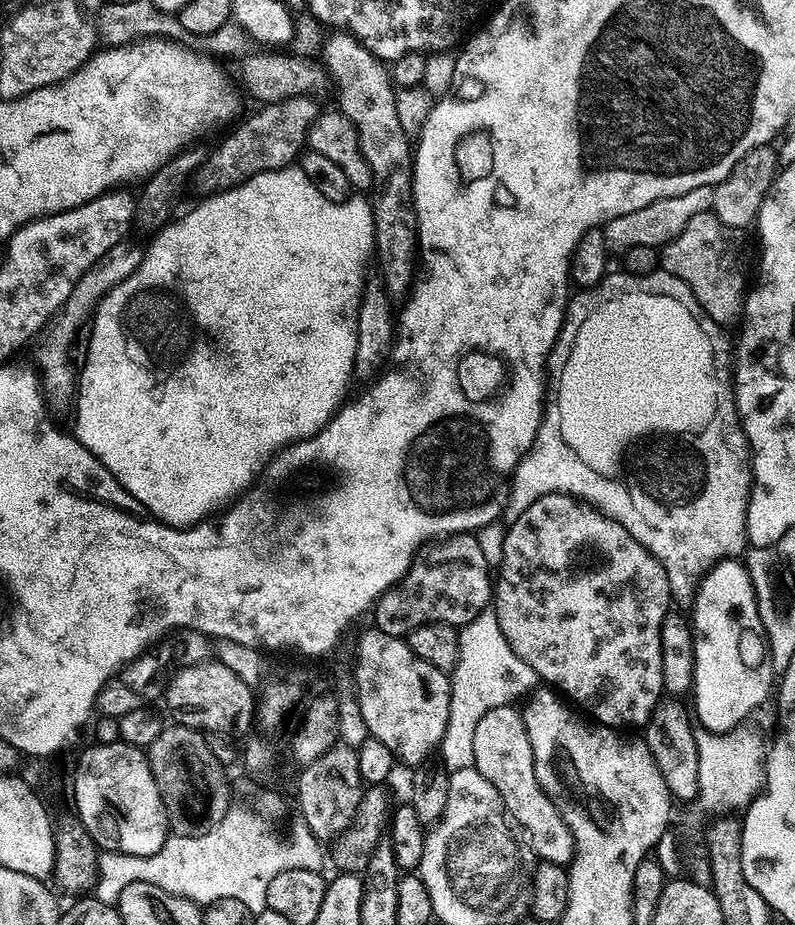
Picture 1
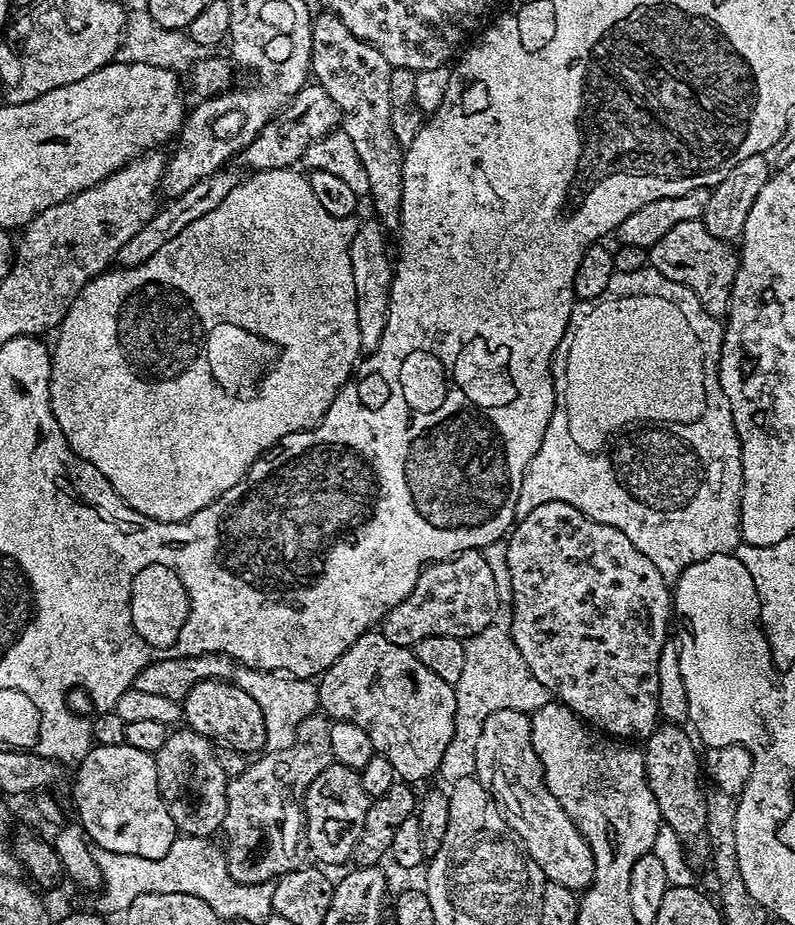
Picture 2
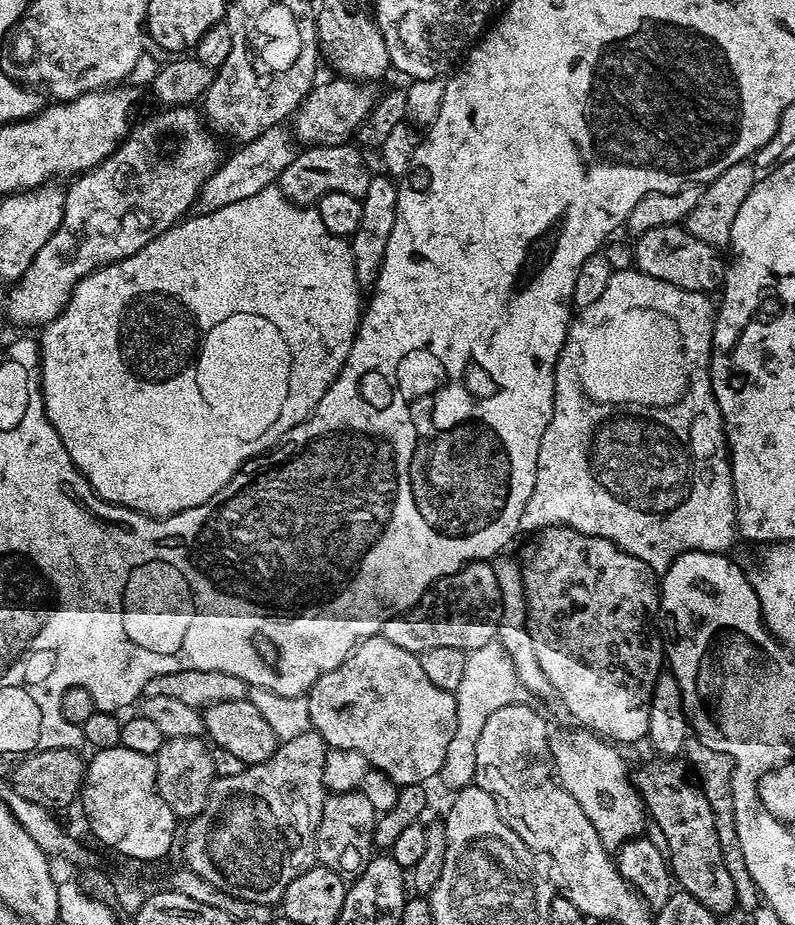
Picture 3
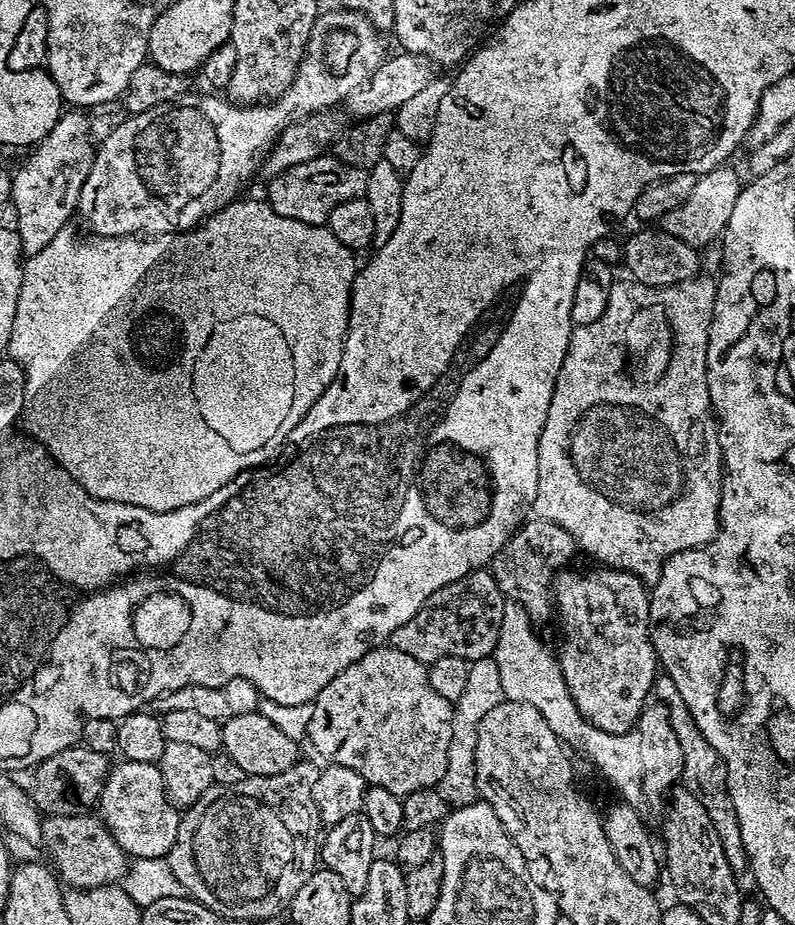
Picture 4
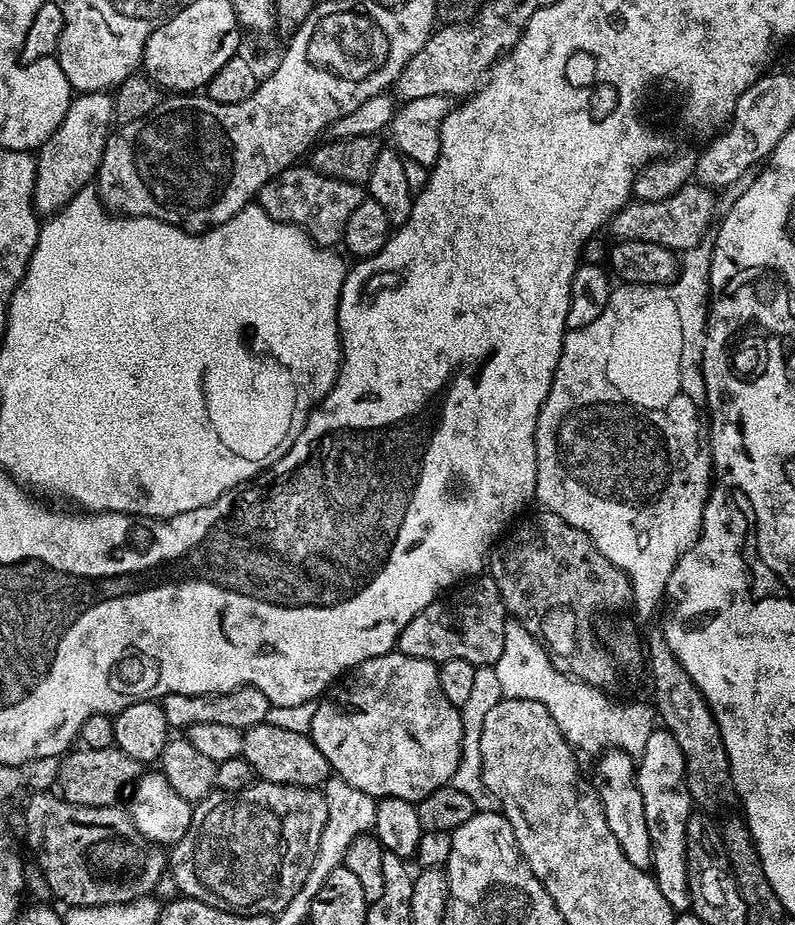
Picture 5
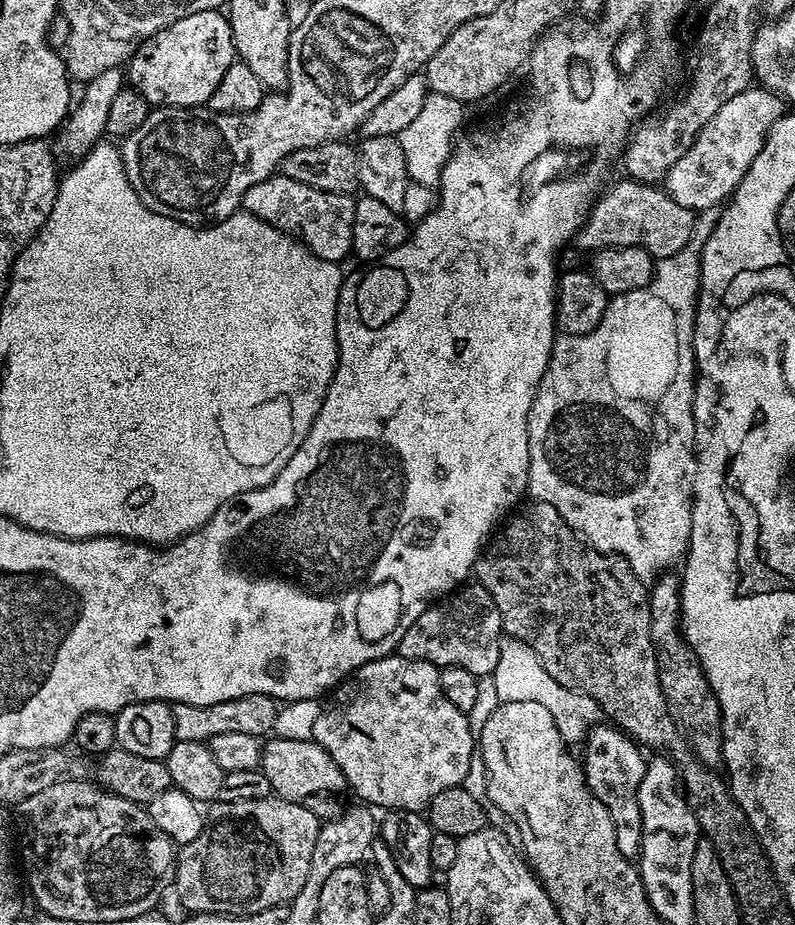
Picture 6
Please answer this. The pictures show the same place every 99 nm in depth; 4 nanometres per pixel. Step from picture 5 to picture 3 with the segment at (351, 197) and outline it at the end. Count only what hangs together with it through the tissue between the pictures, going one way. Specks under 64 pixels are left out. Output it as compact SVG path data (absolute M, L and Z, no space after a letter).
M351 143L305 147L297 151L294 162L290 162L286 170L282 170L278 187L289 200L295 200L301 206L311 205L331 192L341 192L362 198L366 194L366 186L370 186L373 177L373 173L368 172L368 164L364 161L363 155L365 156L365 153Z

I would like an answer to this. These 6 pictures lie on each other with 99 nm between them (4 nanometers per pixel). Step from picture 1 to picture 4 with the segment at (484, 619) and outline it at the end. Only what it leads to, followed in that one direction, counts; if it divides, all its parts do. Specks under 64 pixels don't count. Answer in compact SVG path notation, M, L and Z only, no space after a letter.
M495 659L474 660L470 663L470 679L466 682L466 691L454 706L452 721L452 741L450 750L446 754L446 774L442 774L438 791L448 801L452 808L461 808L467 804L477 803L480 787L476 781L476 743L478 730L482 718L494 710L494 706L503 704L504 691L502 690L502 674L498 674Z

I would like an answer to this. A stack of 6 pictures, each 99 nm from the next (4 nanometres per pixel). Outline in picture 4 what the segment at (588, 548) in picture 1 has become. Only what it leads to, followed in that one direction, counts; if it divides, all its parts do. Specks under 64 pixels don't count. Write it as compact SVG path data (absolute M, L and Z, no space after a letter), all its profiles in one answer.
M596 567L600 568L592 568L589 572L565 570L556 573L554 612L558 620L560 616L560 628L564 631L558 659L562 678L581 714L591 724L598 726L598 730L621 736L635 729L637 720L653 695L658 675L656 651L648 629L650 592L644 581L634 574L624 572L621 568Z

